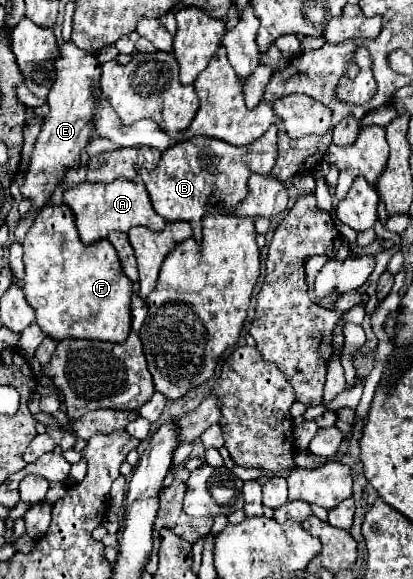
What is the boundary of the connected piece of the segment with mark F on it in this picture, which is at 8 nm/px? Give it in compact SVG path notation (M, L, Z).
M46 204L34 224L30 226L24 238L24 290L26 300L36 310L36 324L44 330L46 336L54 340L62 338L86 338L86 340L106 340L106 342L122 342L130 334L130 296L132 282L128 282L126 274L122 274L121 262L114 246L108 240L98 240L92 244L84 244L80 240L74 214L68 206L50 208Z

